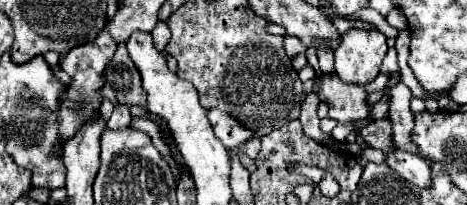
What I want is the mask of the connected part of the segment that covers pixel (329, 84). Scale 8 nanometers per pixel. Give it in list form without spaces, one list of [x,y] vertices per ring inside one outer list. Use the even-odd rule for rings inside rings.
[[[324,75],[320,81],[320,99],[328,103],[328,117],[338,123],[354,123],[356,133],[364,129],[370,119],[368,93],[360,85],[344,85],[336,75]]]

